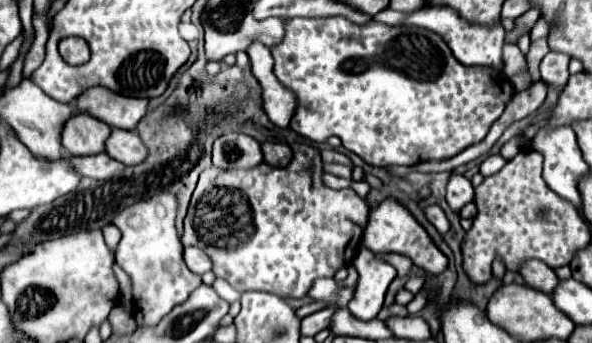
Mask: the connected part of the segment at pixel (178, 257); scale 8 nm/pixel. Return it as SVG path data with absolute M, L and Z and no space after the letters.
M159 193L159 197L151 197L151 201L139 201L139 205L123 209L113 221L123 233L115 259L131 277L139 327L155 327L175 305L183 303L191 291L201 285L201 277L191 273L183 261L183 245L175 231L175 211L175 197L171 197L171 193Z

